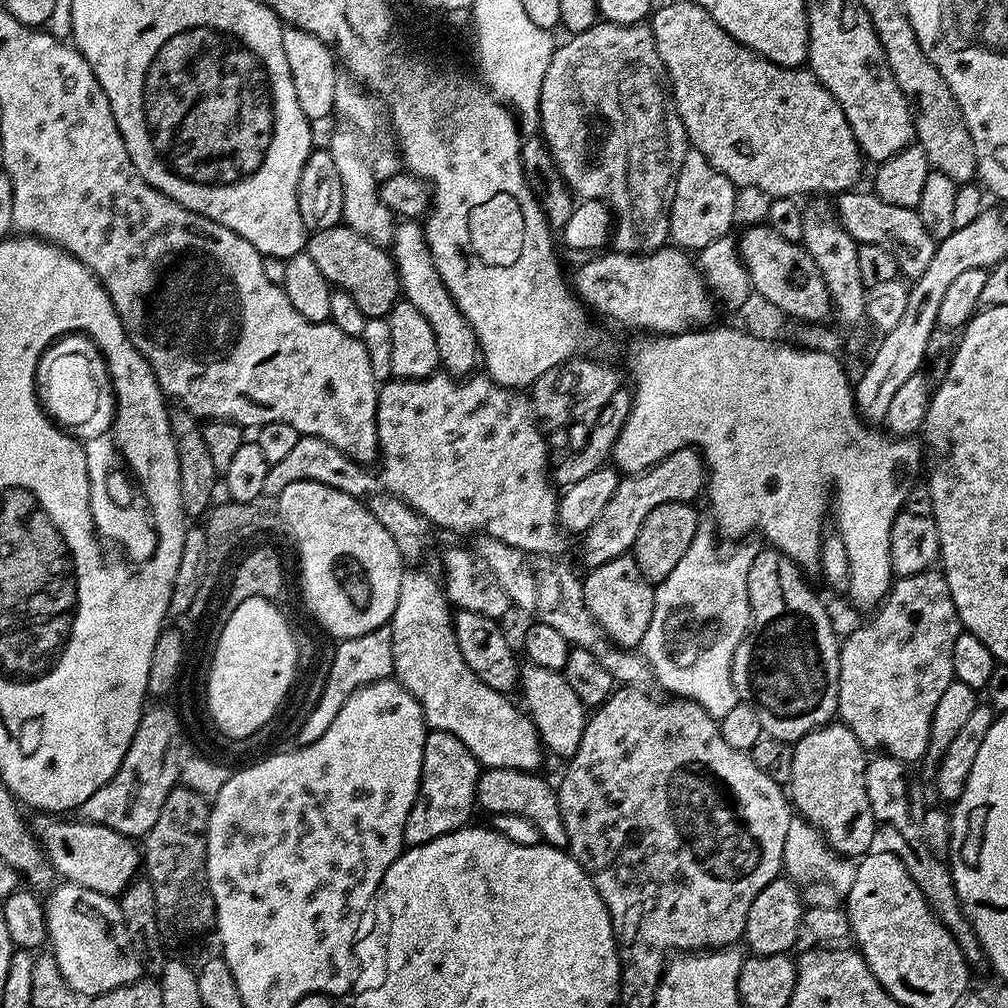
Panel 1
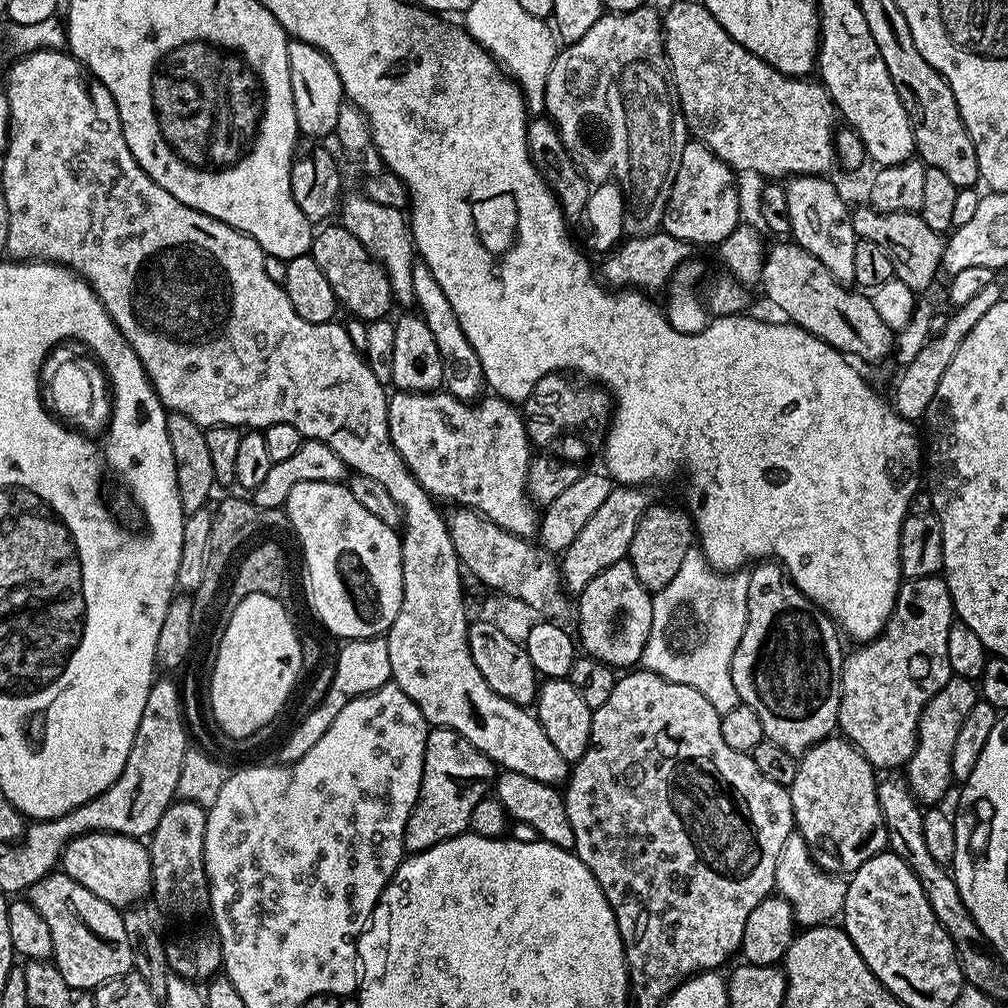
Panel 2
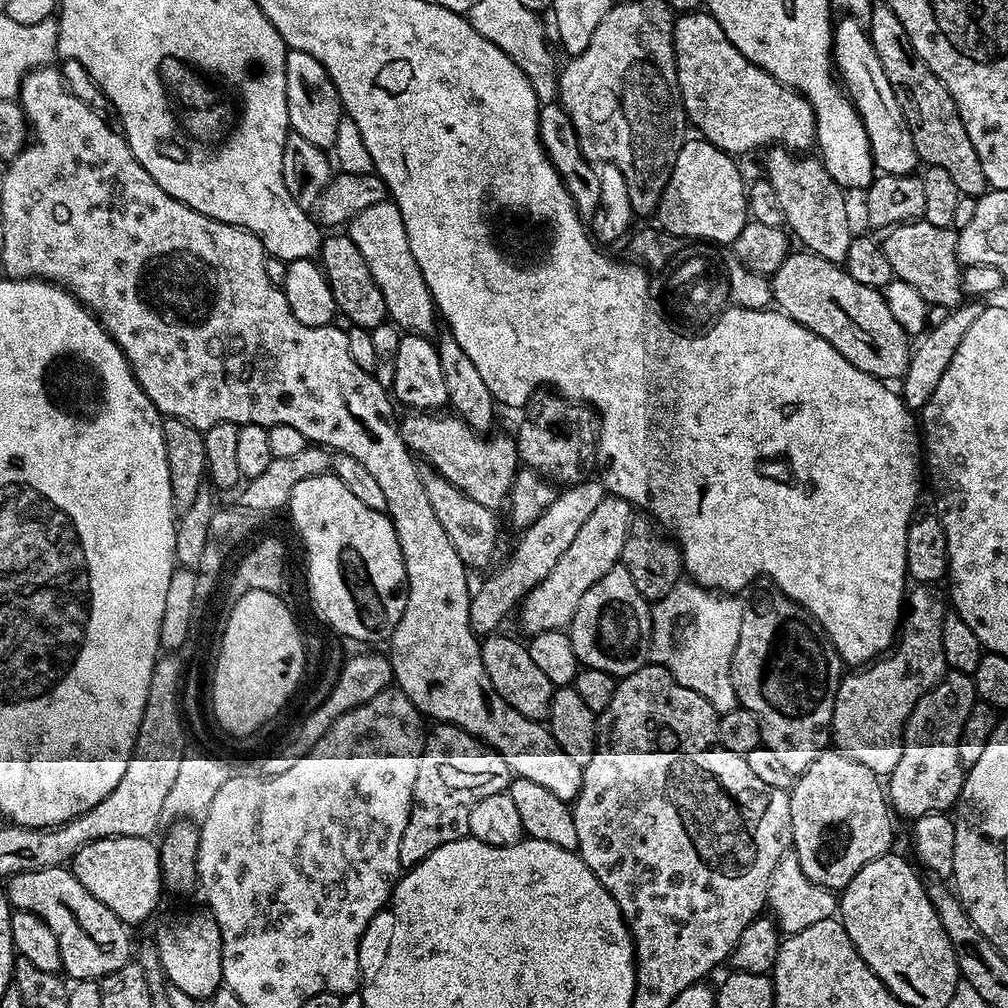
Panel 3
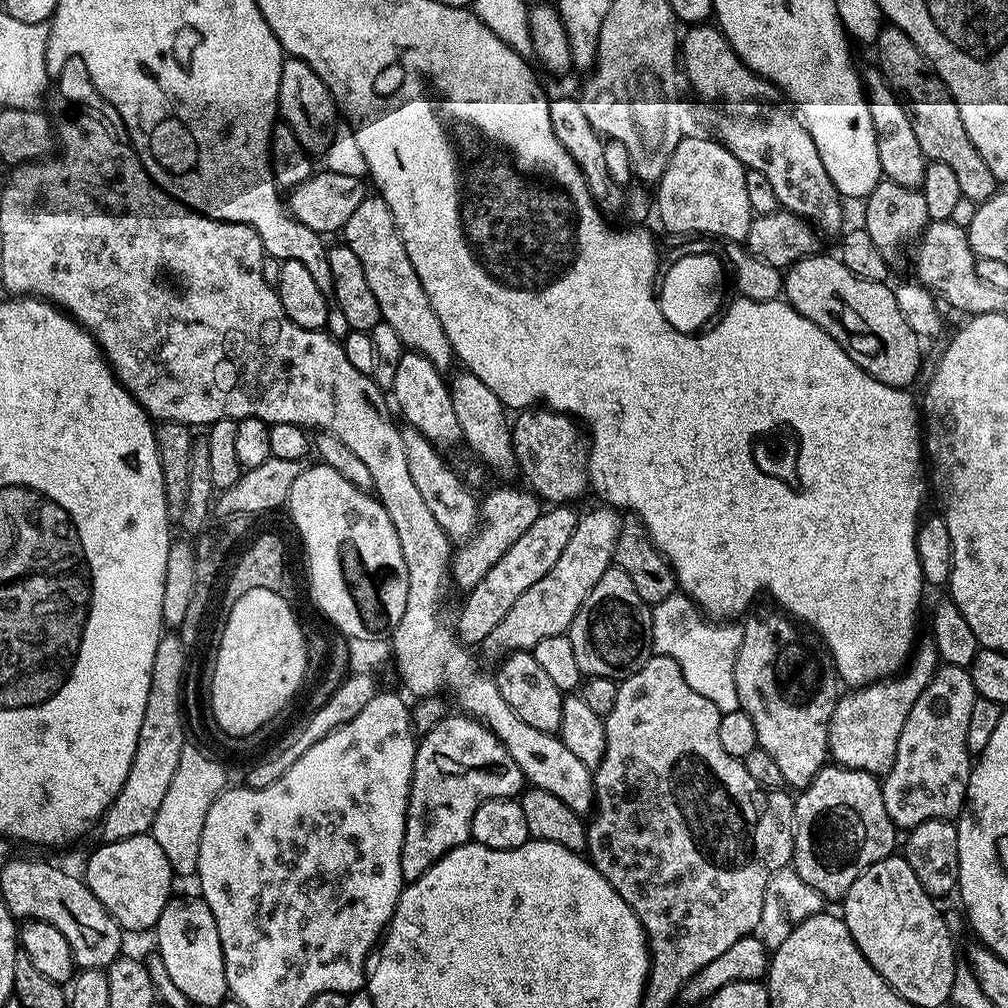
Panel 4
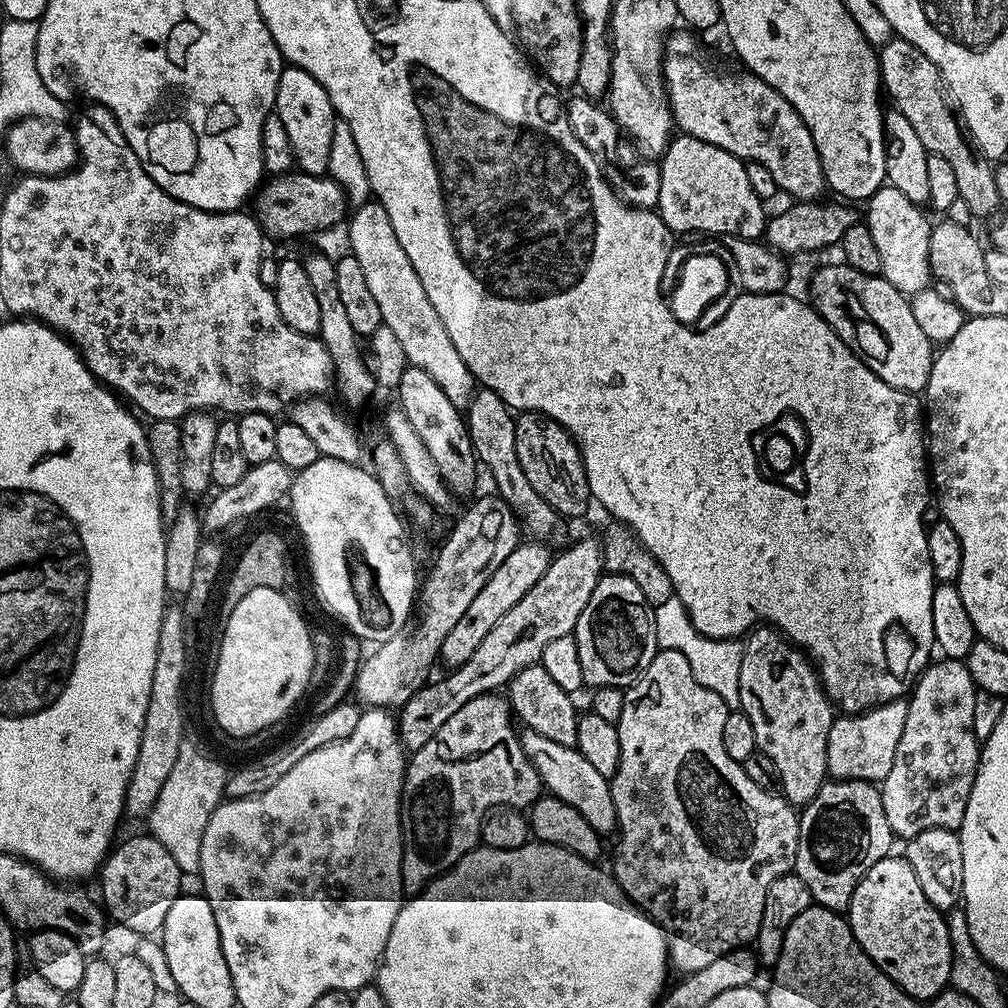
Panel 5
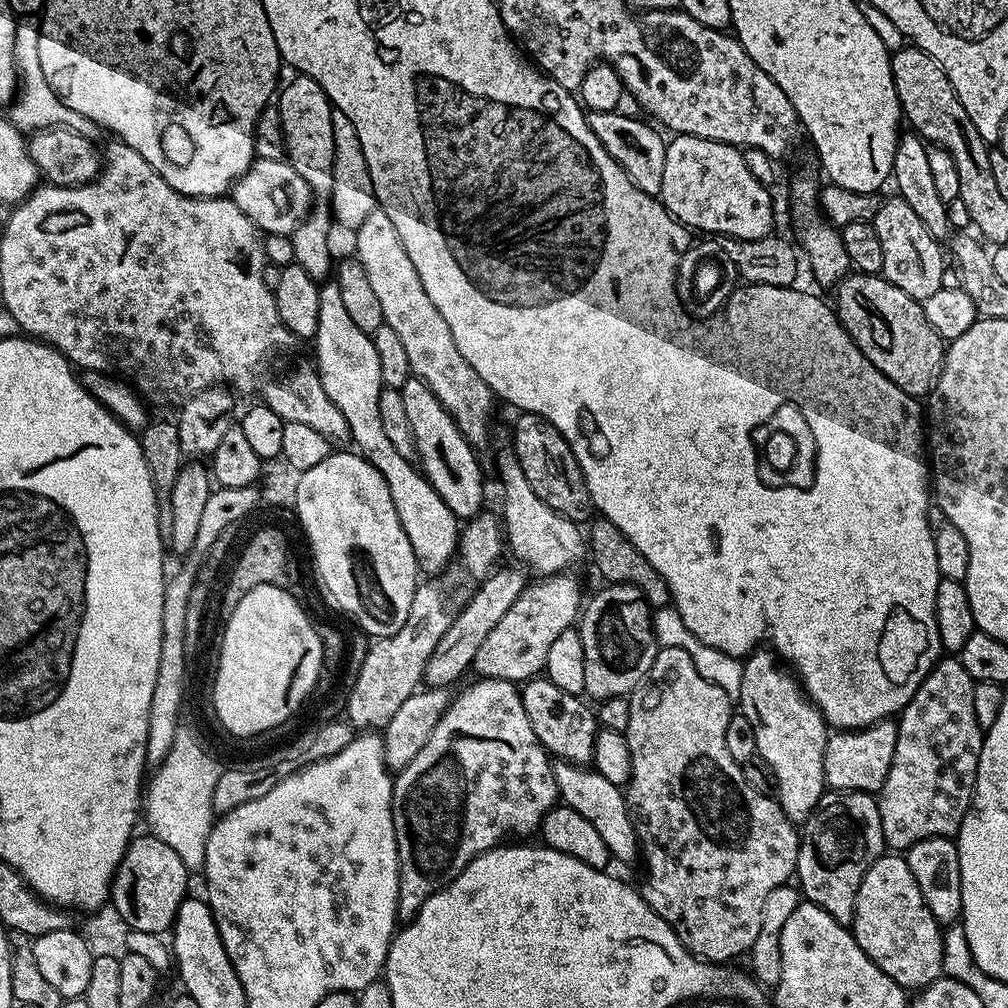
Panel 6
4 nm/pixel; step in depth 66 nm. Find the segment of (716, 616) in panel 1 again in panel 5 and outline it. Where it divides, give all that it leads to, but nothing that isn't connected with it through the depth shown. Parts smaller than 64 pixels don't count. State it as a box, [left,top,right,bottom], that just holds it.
[652,598,744,710]

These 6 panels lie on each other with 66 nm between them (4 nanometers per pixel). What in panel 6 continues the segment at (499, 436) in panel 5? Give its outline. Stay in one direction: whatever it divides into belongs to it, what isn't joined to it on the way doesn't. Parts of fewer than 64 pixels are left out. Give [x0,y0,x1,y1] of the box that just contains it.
[496,446,586,577]

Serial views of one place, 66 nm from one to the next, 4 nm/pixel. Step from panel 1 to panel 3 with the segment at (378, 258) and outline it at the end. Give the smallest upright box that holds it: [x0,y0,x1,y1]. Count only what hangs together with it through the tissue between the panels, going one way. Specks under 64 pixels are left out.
[318,234,388,329]

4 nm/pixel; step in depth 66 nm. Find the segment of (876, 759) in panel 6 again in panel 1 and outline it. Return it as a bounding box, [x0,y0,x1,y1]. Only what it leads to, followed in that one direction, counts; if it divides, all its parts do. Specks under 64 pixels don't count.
[839,571,962,762]

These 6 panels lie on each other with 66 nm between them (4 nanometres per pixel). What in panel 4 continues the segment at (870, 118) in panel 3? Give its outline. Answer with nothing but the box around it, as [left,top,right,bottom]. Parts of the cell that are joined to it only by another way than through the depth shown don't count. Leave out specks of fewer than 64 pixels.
[862,71,926,188]

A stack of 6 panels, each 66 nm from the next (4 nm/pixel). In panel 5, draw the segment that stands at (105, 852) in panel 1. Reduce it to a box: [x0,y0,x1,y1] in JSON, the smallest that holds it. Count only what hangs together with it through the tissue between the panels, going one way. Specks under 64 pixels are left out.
[98,834,182,934]

